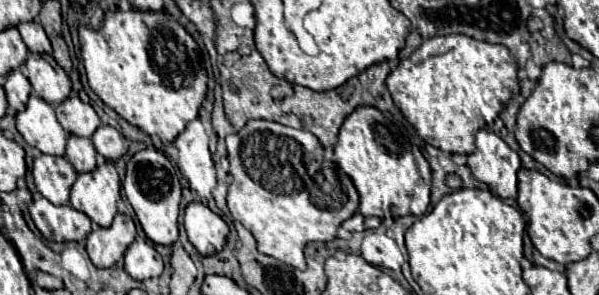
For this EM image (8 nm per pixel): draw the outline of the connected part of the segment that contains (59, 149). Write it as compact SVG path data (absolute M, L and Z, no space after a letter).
M30 93L24 111L16 113L16 129L28 145L38 147L48 155L64 155L68 133L62 129L54 115L54 107Z

